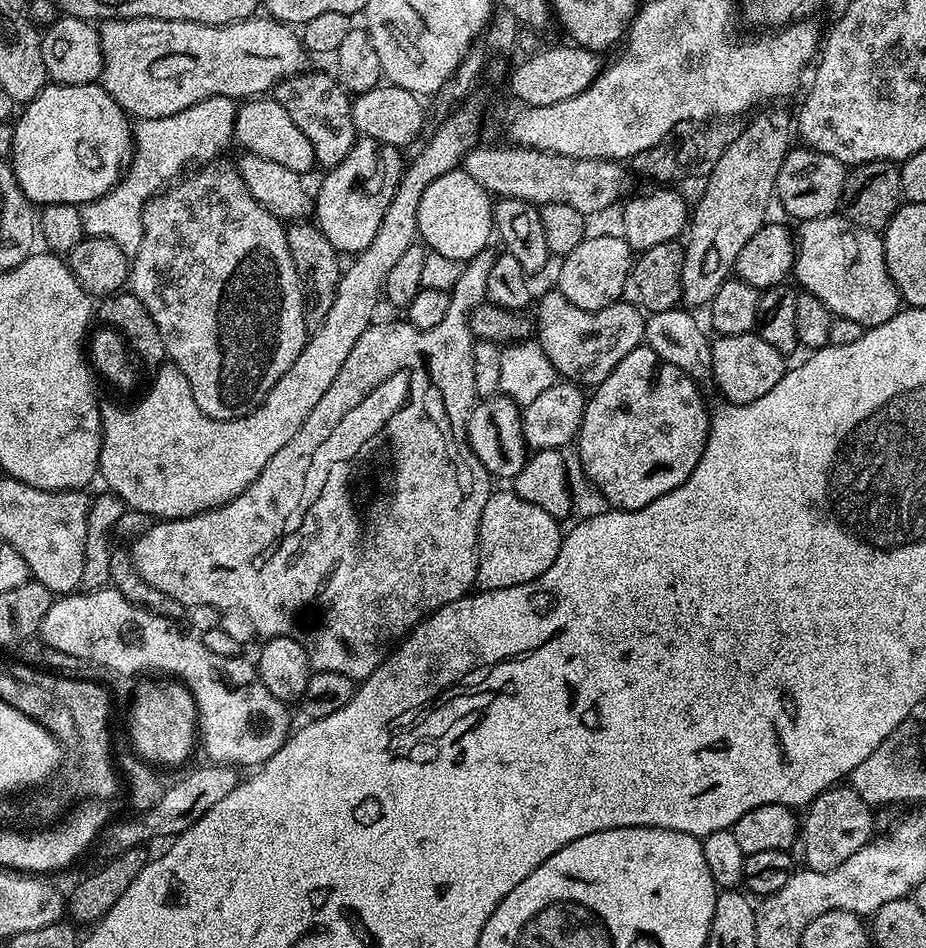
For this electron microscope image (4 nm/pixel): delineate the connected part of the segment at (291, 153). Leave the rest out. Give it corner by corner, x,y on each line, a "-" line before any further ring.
248,98
236,109
235,143
241,144
244,152
252,152
258,158
270,158
270,162
278,162
278,166
286,166
286,170
294,170
307,174
311,168
317,167
314,146
310,146
310,138
294,126
294,118
286,114
286,110
275,98

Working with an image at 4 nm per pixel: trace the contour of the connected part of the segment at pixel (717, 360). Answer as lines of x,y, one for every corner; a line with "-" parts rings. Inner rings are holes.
755,331
746,334
730,334
716,336
712,346
712,379
713,385
720,387
723,399
729,404
749,404
758,402
762,394
774,390
785,374
785,353
774,350
770,342
766,342

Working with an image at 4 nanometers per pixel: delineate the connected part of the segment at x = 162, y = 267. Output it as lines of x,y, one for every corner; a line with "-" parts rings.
215,158
201,163
193,176
185,175
177,179
171,186
165,187
156,193
147,204
140,216
142,226
142,242
138,246
136,255
131,257
130,291
133,296
146,306
146,310
154,318
154,326
158,326
158,334
162,334
164,351
167,359
186,374
186,382
190,382
190,390
194,394
194,402
210,418
215,420
233,420
254,411
259,404
264,402
266,394
290,370
294,358
302,354
304,344
310,332
304,322
304,301
306,299
300,279
294,266
294,258
288,249
288,234
285,225
270,210
266,210
250,194
246,182
242,182
239,167
235,163
227,164
222,158

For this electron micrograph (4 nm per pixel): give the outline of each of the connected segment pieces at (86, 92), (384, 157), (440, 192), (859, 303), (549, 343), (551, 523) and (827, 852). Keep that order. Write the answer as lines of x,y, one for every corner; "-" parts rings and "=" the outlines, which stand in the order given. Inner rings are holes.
49,83
33,100
23,105
22,111
15,117
13,130
12,155
10,167
16,175
16,185
26,194
26,198
32,201
33,205
43,206
45,204
74,204
83,206
96,200
99,196
105,196
107,192
116,187
122,179
122,173
127,165
132,163
134,155
134,128
130,123
130,117
123,108
110,98
110,94
99,83
95,84
54,84
=
360,136
346,158
338,162
338,166
327,169
323,173
324,181
320,189
314,192
314,220
320,232
334,246
337,253
352,252
359,254
374,242
374,236
378,234
378,228
382,226
382,214
386,214
386,206
390,206
390,198
394,198
394,190
398,186
406,167
405,157
401,149
378,142
369,136
=
462,170
442,174
442,178
430,182
430,186
426,186
426,194
422,194
422,202
416,211
419,239
431,251
446,254
446,258
461,262
473,260
489,247
488,239
493,239
493,207
493,197
487,189
474,182
470,174
=
840,214
805,220
799,228
794,265
794,280
797,280
795,283
803,291
817,296
832,311
833,317
850,318
850,322
858,322
867,330
882,322
890,322
890,318
894,318
896,313
901,311
900,292
888,273
883,239
873,229
851,224
=
551,290
535,305
534,332
538,343
561,377
580,386
601,384
630,354
644,344
645,313
635,303
617,302
597,312
578,310
558,290
=
511,490
493,491
482,510
480,525
476,531
476,546
480,564
476,568
476,584
485,592
509,588
530,582
546,570
558,558
562,539
561,521
555,516
546,514
542,506
518,498
=
833,786
827,788
817,796
811,804
807,805
805,816
802,816
802,827
798,832
798,840
804,843
804,860
813,872
829,872
850,854
858,854
873,839
872,812
873,805
867,804
850,786

